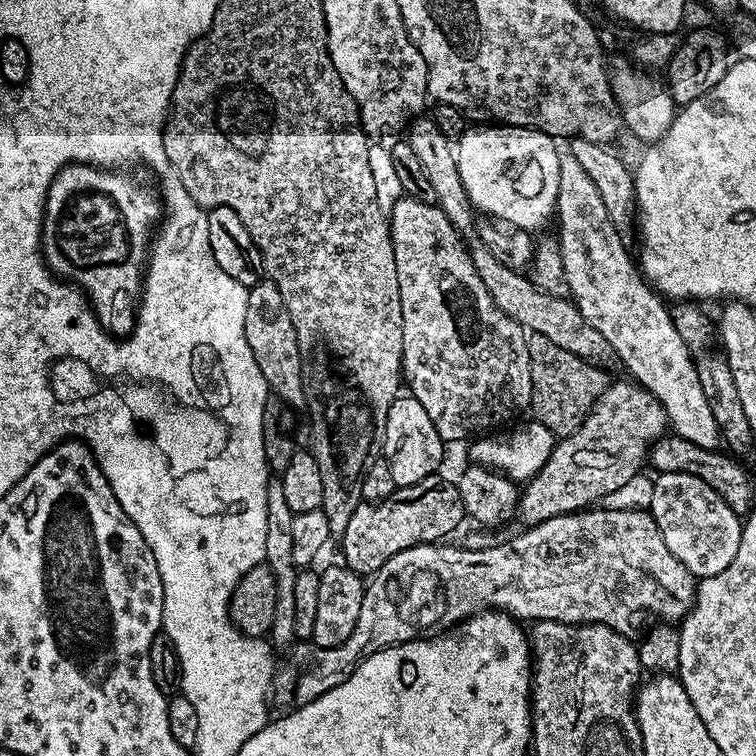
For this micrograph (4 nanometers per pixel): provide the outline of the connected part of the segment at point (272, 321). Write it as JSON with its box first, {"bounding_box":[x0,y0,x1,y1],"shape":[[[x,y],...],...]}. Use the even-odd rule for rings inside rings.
{"bounding_box":[246,278,306,409],"shape":[[[267,278],[259,280],[248,290],[246,342],[250,346],[250,354],[254,354],[254,362],[258,362],[258,370],[262,370],[262,378],[266,378],[269,389],[287,407],[289,404],[289,409],[303,409],[306,405],[306,394],[294,322],[290,322],[290,310],[286,310],[286,302],[282,302],[278,286],[274,286],[274,282]]]}

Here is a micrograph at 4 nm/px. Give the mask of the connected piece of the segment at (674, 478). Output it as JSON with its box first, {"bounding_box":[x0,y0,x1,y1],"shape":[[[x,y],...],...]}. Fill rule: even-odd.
{"bounding_box":[648,472,740,579],"shape":[[[681,472],[659,473],[648,511],[662,532],[670,552],[697,579],[713,577],[726,570],[740,545],[739,525],[726,502],[697,475]],[[737,523],[737,524],[736,524]]]}

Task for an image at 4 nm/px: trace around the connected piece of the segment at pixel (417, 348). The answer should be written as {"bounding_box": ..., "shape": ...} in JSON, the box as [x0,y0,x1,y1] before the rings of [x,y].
{"bounding_box":[390,195,532,440],"shape":[[[403,195],[392,207],[390,213],[390,231],[392,233],[392,249],[394,250],[394,262],[398,266],[398,294],[402,298],[402,369],[403,379],[410,387],[411,395],[415,396],[418,402],[422,402],[422,410],[430,414],[430,422],[438,430],[441,440],[464,440],[475,437],[477,434],[487,433],[489,430],[499,429],[499,424],[507,420],[515,421],[519,412],[527,413],[532,402],[532,375],[530,374],[530,350],[528,349],[528,336],[525,328],[518,322],[514,322],[490,298],[490,290],[482,286],[482,278],[478,278],[478,270],[474,270],[474,262],[468,253],[468,245],[458,230],[446,218],[446,214],[435,204],[416,201],[414,198]]]}

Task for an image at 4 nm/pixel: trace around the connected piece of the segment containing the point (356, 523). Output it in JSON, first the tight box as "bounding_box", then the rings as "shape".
{"bounding_box":[342,474,466,574],"shape":[[[440,474],[422,478],[422,482],[414,482],[405,488],[397,487],[385,500],[361,502],[354,510],[354,518],[346,522],[346,530],[342,537],[344,543],[343,563],[361,574],[375,574],[394,554],[412,548],[416,544],[430,544],[445,539],[447,532],[452,532],[466,520],[464,503],[460,497],[460,489],[455,483],[443,480]]]}

